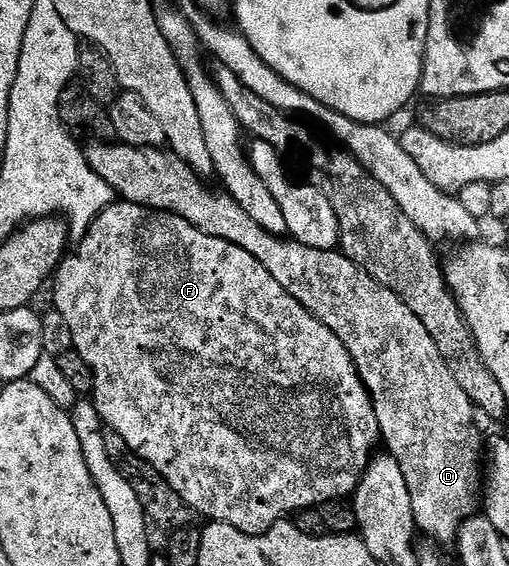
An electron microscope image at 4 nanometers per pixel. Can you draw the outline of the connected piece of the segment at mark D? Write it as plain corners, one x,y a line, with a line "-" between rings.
93,142
85,148
85,157
91,170
95,170
95,174
99,174
99,178
103,178
103,182
107,182
122,201
170,212
191,222
191,226
195,226
195,230
203,230
203,234
223,238
247,250
247,254
267,266
267,274
271,274
271,278
275,278
291,298
299,301
307,311
315,314
315,318
319,318
319,322
323,322
323,326
327,326
327,330
336,334
339,342
347,346
347,354
351,354
357,373
373,400
375,416
381,427
381,440
389,447
386,448
388,455
397,459
403,478
407,478
411,510
418,529
424,535
426,532
433,539
430,541
438,545
452,545
461,525
478,515
483,504
483,436
481,440
477,420
473,417
474,401
449,369
450,361
439,354
434,333
429,333
432,332
430,325
424,324
398,293
371,279
359,265
348,260
344,252
315,250
311,246
303,246
298,240
271,235
224,191
209,193
205,185
208,183
197,176
187,162
168,150
136,148
120,142

